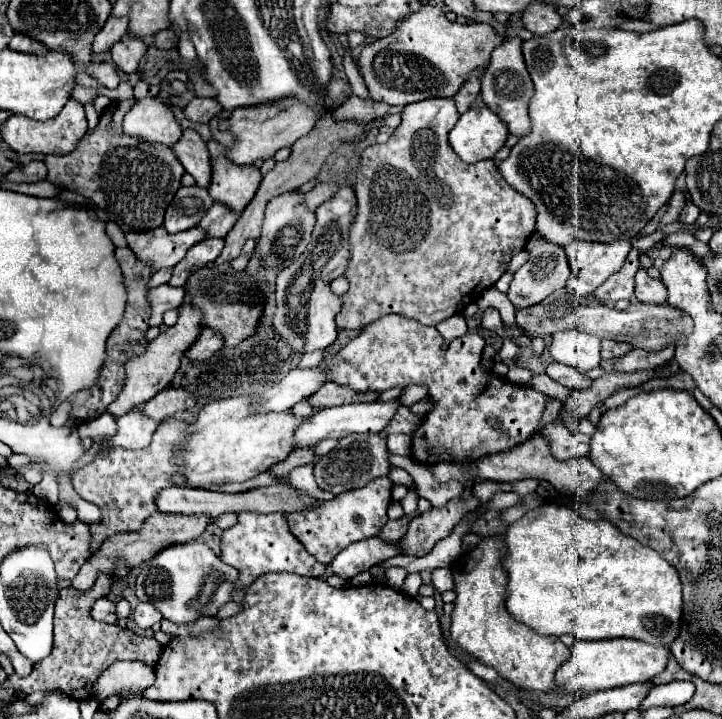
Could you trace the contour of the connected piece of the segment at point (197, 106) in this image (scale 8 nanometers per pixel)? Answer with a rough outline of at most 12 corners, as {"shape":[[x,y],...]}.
{"shape":[[192,98],[184,106],[190,122],[208,124],[222,106],[212,98]]}

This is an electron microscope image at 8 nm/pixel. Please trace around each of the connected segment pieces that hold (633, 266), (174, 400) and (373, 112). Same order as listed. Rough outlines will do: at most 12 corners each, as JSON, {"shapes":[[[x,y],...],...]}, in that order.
{"shapes":[[[632,248],[622,270],[598,286],[604,302],[630,300],[640,250]],[[168,388],[142,406],[156,422],[194,408],[194,396]],[[352,96],[338,110],[336,120],[366,120],[386,116],[390,104],[364,102]]]}

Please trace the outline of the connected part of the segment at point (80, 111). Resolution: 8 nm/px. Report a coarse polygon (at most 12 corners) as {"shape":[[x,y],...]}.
{"shape":[[84,106],[58,116],[12,114],[2,138],[18,154],[68,154],[86,134]]}

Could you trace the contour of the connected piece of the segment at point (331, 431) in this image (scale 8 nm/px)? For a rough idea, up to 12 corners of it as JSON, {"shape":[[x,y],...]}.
{"shape":[[400,400],[324,408],[294,430],[294,448],[378,432]]}

